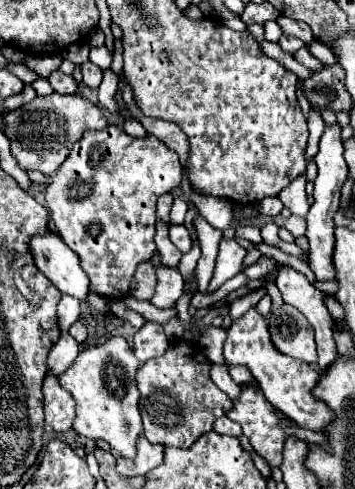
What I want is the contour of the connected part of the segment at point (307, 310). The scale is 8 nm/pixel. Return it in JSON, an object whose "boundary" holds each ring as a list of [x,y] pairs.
{"boundary":[[[282,267],[278,271],[276,285],[284,297],[284,303],[298,307],[314,327],[318,343],[318,367],[326,371],[336,361],[338,351],[332,339],[332,317],[326,309],[324,293],[292,267]]]}

